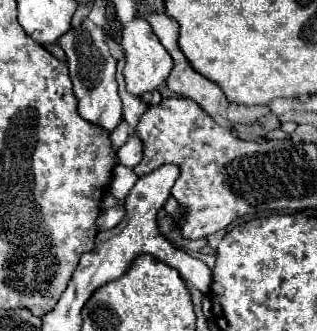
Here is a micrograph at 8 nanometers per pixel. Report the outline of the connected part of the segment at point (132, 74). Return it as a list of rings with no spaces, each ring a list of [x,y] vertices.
[[[135,17],[131,23],[125,25],[123,29],[123,51],[125,51],[125,83],[127,83],[127,91],[135,93],[135,95],[145,95],[155,91],[171,73],[173,67],[173,59],[169,57],[169,53],[165,51],[165,47],[161,45],[159,37],[153,33],[151,25],[143,19],[143,17]]]

